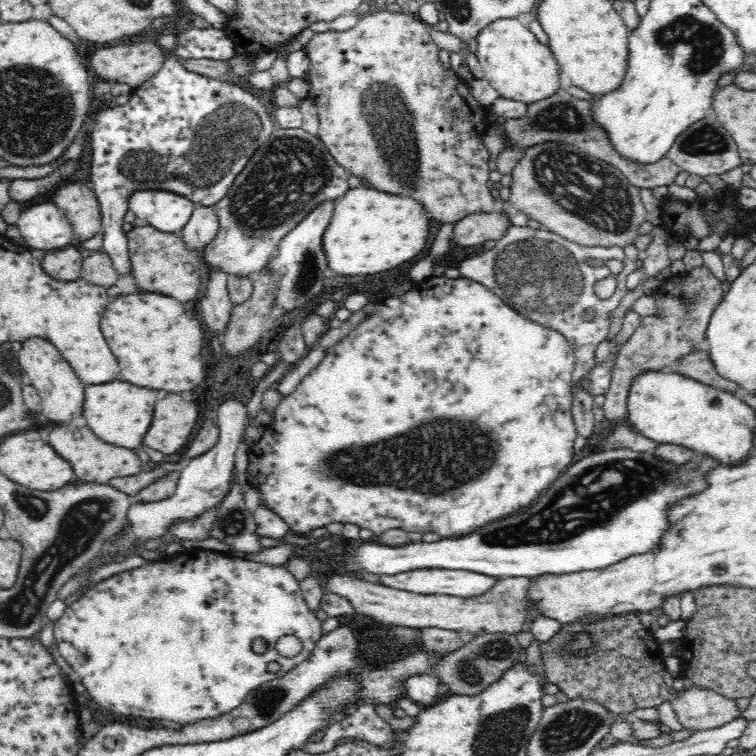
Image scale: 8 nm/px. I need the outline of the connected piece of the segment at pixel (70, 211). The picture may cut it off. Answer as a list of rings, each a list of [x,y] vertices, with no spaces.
[[[64,183],[56,188],[52,202],[65,212],[77,240],[88,240],[102,230],[101,210],[91,185]]]

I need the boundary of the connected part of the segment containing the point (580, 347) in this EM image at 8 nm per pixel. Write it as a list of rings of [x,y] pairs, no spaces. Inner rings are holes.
[[[512,224],[488,252],[460,264],[460,274],[464,278],[484,284],[523,317],[550,327],[568,339],[575,356],[572,379],[576,382],[586,377],[596,365],[596,346],[607,340],[609,318],[624,295],[629,295],[626,278],[634,270],[637,270],[636,263],[624,255],[624,249],[620,246],[579,248],[554,232]],[[607,260],[620,260],[624,268],[616,278],[617,287],[612,296],[602,299],[594,293],[594,284],[610,277],[612,270],[605,264]],[[585,310],[595,312],[591,321],[582,319]]]

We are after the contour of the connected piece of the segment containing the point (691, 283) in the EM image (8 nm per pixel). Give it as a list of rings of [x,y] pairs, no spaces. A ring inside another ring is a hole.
[[[703,264],[685,274],[670,278],[658,286],[651,296],[655,300],[658,313],[641,318],[634,333],[620,346],[612,370],[610,388],[602,406],[605,419],[612,424],[627,420],[628,393],[636,376],[649,370],[670,369],[682,356],[694,352],[693,348],[705,339],[710,316],[724,294],[720,280]]]

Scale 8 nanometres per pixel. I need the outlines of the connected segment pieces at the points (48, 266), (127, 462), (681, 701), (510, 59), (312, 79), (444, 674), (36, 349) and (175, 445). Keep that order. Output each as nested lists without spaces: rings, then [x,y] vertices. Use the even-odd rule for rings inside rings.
[[[77,245],[46,252],[41,260],[44,273],[56,280],[74,281],[81,276],[83,266],[82,254]]]
[[[54,426],[47,442],[64,460],[72,464],[72,469],[79,481],[108,484],[112,478],[134,476],[134,474],[141,474],[142,471],[142,462],[132,450],[112,446],[108,442],[100,442],[100,438],[96,438],[96,434],[92,434],[90,428]]]
[[[683,689],[670,703],[683,728],[694,731],[716,728],[742,717],[734,699],[712,689]]]
[[[516,17],[495,20],[493,24],[481,30],[480,35],[477,36],[477,43],[476,56],[484,71],[484,78],[498,91],[500,97],[529,105],[550,98],[560,89],[559,65],[551,50],[539,42],[529,28],[526,28]]]
[[[375,10],[367,16],[361,17],[354,28],[336,32],[320,32],[315,34],[312,40],[303,48],[303,52],[308,56],[311,66],[307,72],[306,79],[310,83],[310,91],[307,98],[310,99],[317,108],[319,118],[319,130],[317,137],[326,145],[330,154],[336,159],[344,171],[349,176],[354,175],[363,180],[363,185],[372,187],[384,192],[397,194],[400,196],[410,196],[418,200],[424,210],[438,222],[455,223],[472,213],[489,213],[494,211],[494,198],[492,197],[491,183],[488,180],[490,169],[490,151],[482,142],[488,129],[489,109],[481,105],[473,98],[472,91],[467,81],[460,80],[453,71],[446,71],[439,59],[439,48],[430,37],[430,29],[418,19],[406,13],[388,12],[388,10]]]
[[[480,634],[471,639],[466,639],[466,644],[459,649],[444,655],[432,665],[432,674],[439,678],[442,684],[448,684],[449,690],[456,695],[477,695],[480,694],[490,683],[496,682],[505,670],[511,669],[520,660],[520,644],[514,634]]]
[[[38,337],[25,340],[17,353],[25,378],[40,395],[41,412],[45,418],[56,422],[70,422],[76,414],[80,418],[84,412],[84,384],[78,380],[62,353],[50,341]]]
[[[168,394],[154,408],[154,420],[144,436],[148,448],[170,455],[182,452],[198,424],[198,406],[178,394]]]

